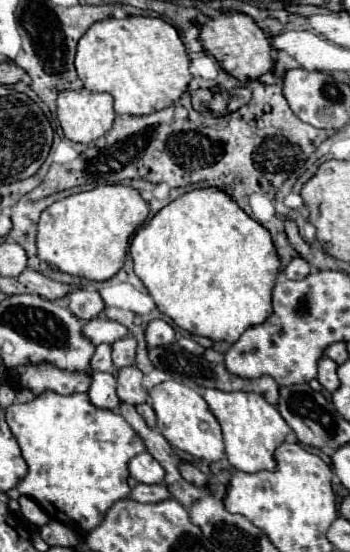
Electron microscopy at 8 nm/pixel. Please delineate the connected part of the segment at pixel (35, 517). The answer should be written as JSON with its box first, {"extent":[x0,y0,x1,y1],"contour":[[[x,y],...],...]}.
{"extent":[18,495,50,527],"contour":[[[22,495],[20,499],[18,499],[18,503],[20,503],[20,511],[22,511],[22,515],[30,521],[30,523],[34,523],[34,525],[38,525],[38,527],[42,527],[42,525],[46,525],[48,521],[50,521],[50,517],[30,499],[30,497],[26,497],[26,495]]]}

